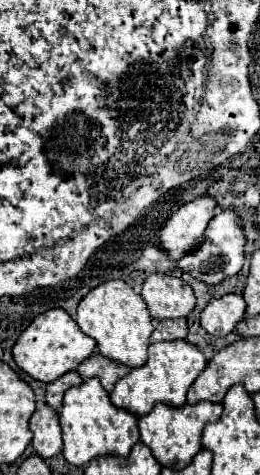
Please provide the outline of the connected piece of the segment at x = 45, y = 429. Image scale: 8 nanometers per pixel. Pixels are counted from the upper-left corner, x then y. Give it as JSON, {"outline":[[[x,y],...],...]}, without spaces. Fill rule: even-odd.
{"outline":[[[46,403],[38,405],[36,413],[30,419],[30,431],[34,433],[32,447],[38,457],[50,459],[60,453],[62,435],[60,435],[56,411],[52,411],[52,407],[48,407]]]}

